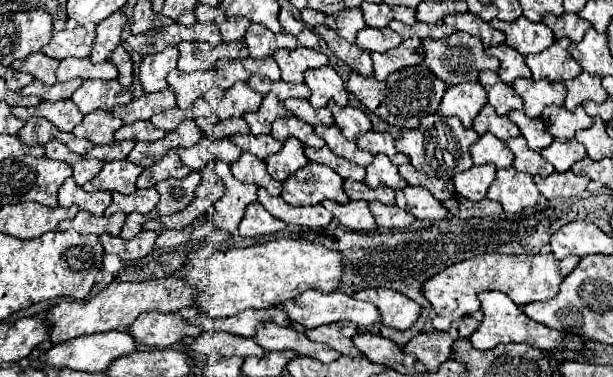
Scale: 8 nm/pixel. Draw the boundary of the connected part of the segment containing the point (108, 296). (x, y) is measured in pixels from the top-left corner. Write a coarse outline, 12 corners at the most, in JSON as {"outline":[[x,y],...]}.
{"outline":[[167,277],[113,281],[89,301],[47,313],[51,349],[129,327],[141,313],[193,305],[193,289]]}

